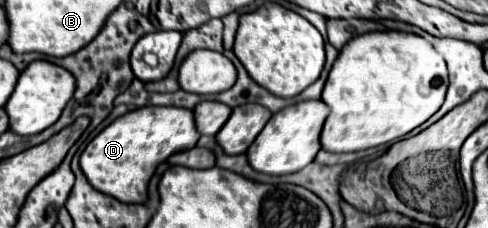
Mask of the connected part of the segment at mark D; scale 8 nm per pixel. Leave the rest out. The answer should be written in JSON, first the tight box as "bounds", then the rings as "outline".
{"bounds":[81,106,199,204],"outline":[[[143,106],[113,120],[87,144],[81,154],[81,170],[95,190],[127,204],[145,204],[147,184],[157,164],[175,152],[193,148],[199,136],[191,110],[177,106]]]}

